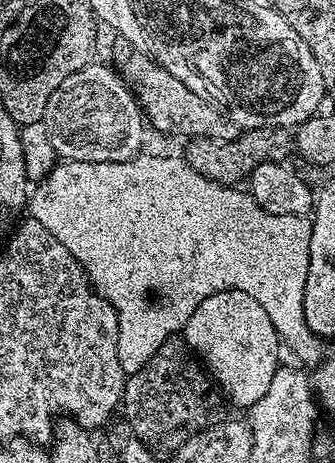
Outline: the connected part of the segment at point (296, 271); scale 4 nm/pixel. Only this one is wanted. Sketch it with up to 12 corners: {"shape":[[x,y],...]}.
{"shape":[[181,157],[59,161],[34,218],[116,308],[137,372],[221,290],[304,320],[307,215]]}

